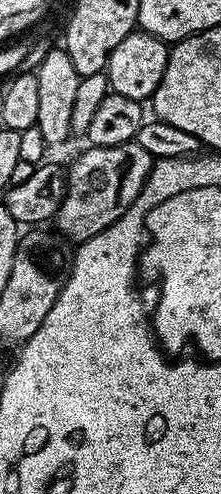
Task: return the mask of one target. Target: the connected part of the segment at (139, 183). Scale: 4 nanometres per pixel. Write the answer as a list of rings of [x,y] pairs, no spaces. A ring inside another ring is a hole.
[[[136,140],[127,141],[114,147],[88,147],[85,150],[85,153],[72,166],[67,166],[68,190],[54,218],[54,225],[57,225],[55,228],[65,238],[68,236],[73,243],[88,241],[94,235],[106,231],[106,227],[113,225],[132,206],[134,199],[138,199],[154,164],[154,158],[150,155],[150,151],[144,150]]]

